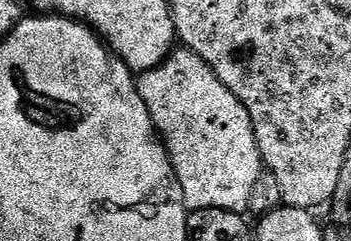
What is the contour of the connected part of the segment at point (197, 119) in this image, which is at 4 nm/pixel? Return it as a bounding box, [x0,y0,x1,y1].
[137,47,263,211]

